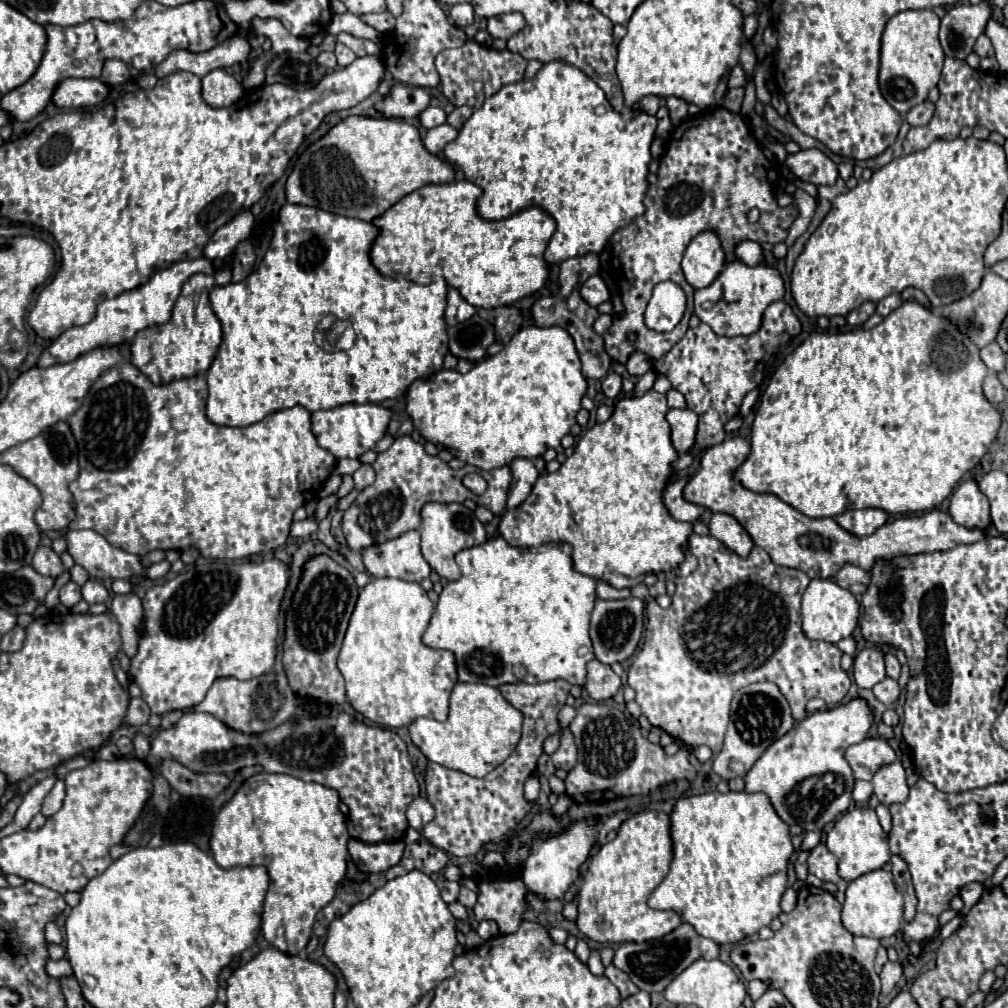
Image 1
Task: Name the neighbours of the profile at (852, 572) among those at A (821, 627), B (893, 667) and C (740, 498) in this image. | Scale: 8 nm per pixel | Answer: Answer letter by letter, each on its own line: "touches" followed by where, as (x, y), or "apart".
A: touches (843, 587)
B: apart
C: touches (851, 563)

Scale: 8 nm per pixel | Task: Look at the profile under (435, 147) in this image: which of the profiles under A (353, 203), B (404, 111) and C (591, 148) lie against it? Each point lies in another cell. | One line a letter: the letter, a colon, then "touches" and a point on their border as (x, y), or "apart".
A: touches (429, 151)
B: apart
C: touches (449, 142)

